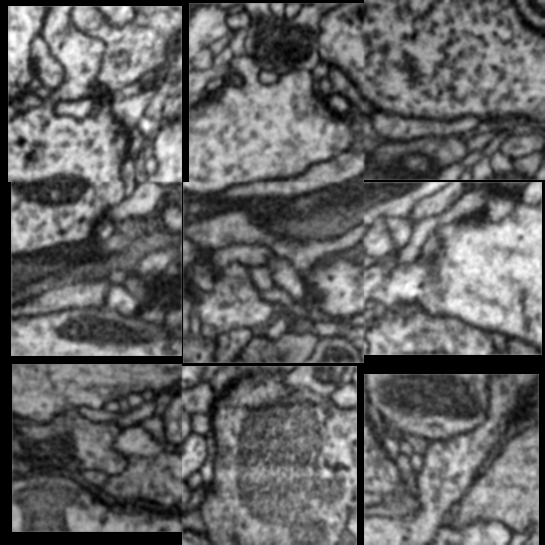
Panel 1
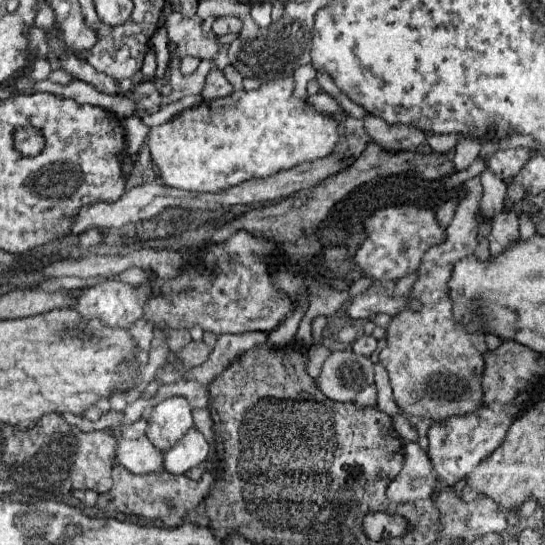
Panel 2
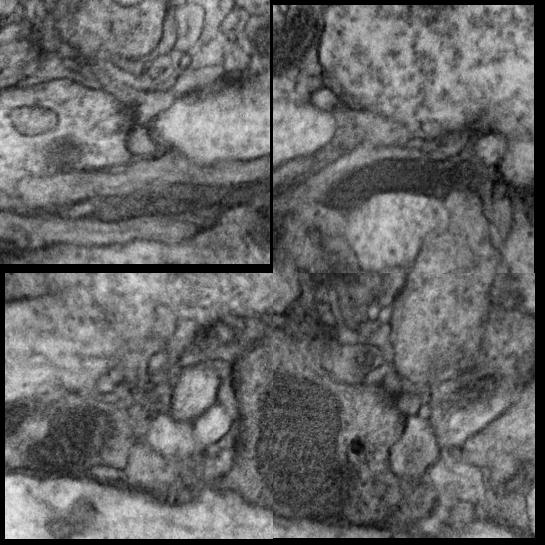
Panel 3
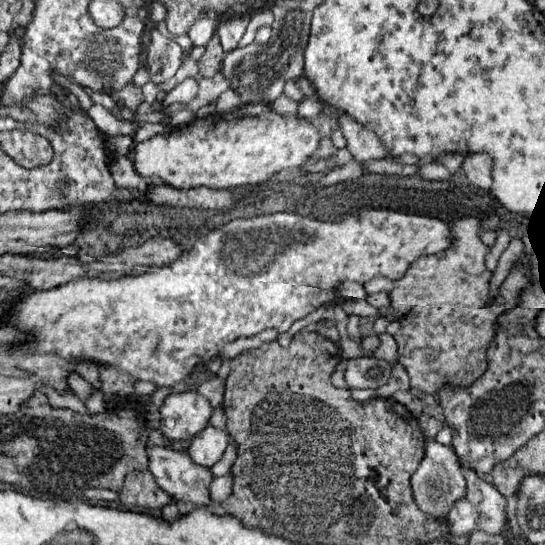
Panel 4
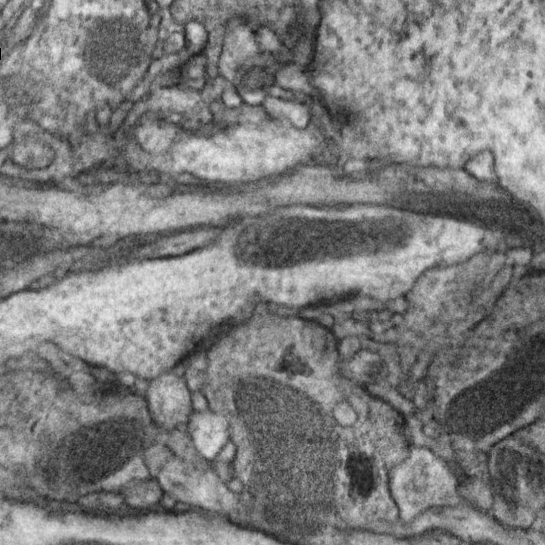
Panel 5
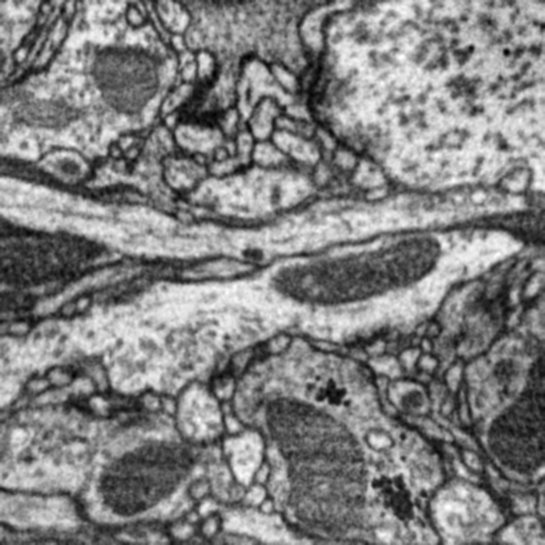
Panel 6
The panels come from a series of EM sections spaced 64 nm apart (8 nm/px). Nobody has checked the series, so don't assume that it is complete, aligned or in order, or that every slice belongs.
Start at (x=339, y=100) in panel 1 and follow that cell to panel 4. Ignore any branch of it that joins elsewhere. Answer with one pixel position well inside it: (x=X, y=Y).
(x=309, y=108)

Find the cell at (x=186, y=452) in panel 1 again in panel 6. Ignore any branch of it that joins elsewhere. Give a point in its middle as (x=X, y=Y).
(x=246, y=453)

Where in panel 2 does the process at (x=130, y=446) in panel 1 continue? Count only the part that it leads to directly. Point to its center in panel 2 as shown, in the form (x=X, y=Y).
(x=139, y=456)

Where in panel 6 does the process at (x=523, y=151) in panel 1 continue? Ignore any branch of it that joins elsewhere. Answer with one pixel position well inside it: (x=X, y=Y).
(x=518, y=182)

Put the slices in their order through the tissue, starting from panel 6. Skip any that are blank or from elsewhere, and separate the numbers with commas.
6, 5, 4, 3, 2, 1

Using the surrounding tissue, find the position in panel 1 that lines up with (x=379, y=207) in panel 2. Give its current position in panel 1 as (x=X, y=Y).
(x=377, y=194)

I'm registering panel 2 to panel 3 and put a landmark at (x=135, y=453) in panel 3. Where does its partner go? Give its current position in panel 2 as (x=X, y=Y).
(x=120, y=475)

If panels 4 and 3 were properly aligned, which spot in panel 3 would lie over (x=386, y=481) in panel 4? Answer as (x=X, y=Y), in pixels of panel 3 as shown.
(x=368, y=453)

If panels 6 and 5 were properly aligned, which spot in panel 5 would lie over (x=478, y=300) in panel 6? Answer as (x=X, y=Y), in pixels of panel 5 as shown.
(x=458, y=288)

